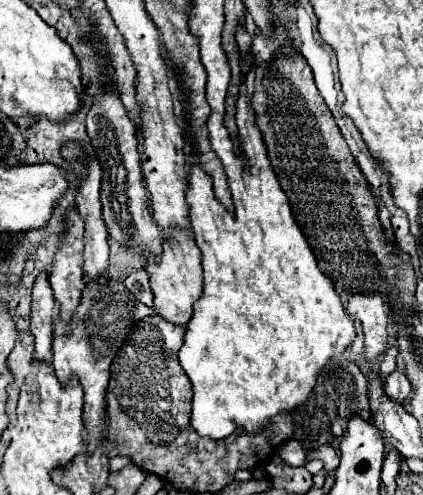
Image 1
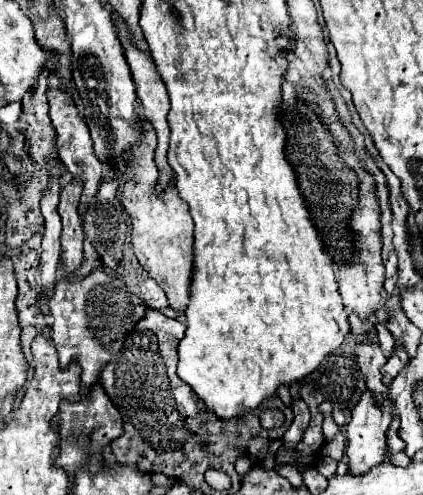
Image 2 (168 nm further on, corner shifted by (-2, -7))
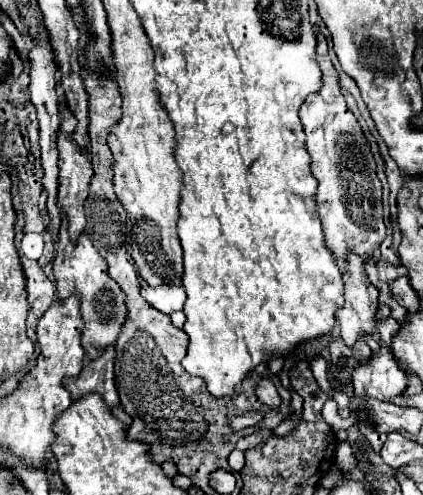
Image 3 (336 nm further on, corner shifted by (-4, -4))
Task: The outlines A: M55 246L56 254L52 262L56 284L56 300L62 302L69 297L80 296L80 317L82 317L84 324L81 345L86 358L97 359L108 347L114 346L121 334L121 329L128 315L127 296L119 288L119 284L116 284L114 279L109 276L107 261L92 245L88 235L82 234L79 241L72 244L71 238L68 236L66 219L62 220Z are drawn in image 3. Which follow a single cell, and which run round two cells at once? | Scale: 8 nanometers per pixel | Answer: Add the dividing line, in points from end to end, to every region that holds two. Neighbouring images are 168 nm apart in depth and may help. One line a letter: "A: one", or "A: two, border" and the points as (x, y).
A: one

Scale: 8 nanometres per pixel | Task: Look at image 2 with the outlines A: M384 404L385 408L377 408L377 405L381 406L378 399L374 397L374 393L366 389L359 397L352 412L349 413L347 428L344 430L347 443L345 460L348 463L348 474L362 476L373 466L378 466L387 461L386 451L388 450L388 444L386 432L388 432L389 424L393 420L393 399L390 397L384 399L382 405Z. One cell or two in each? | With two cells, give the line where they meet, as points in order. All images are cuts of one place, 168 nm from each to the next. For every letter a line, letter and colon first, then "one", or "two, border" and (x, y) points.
A: one

